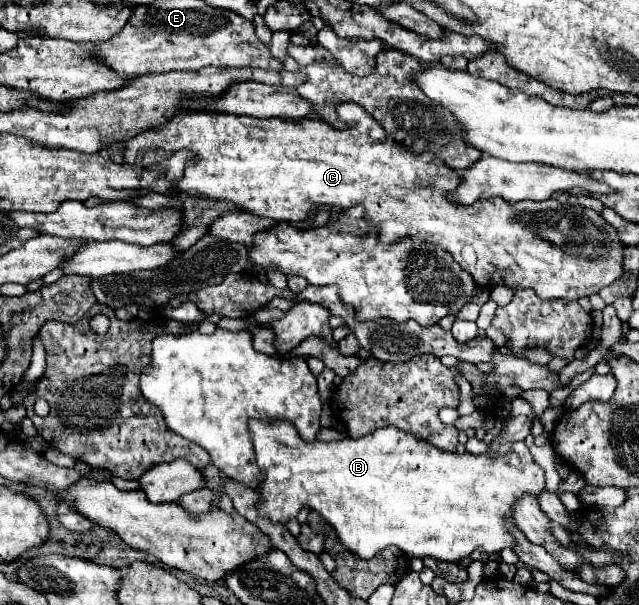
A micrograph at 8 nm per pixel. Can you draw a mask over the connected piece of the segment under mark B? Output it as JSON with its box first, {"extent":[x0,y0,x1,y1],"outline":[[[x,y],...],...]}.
{"extent":[250,420,546,562],"outline":[[[250,420],[250,434],[252,434],[252,444],[254,444],[254,454],[256,454],[256,462],[258,466],[266,472],[266,480],[258,486],[258,492],[262,494],[262,500],[256,508],[258,508],[258,514],[260,516],[266,516],[270,518],[274,524],[286,524],[290,518],[296,518],[298,512],[302,510],[302,506],[306,504],[310,510],[316,510],[338,534],[340,542],[344,546],[348,546],[348,550],[352,550],[356,556],[364,558],[364,560],[370,560],[376,556],[376,552],[380,552],[382,548],[386,546],[396,546],[400,548],[404,554],[408,556],[414,556],[414,558],[424,558],[424,556],[432,556],[432,558],[438,558],[438,560],[444,560],[444,562],[462,562],[464,558],[468,558],[474,550],[482,550],[486,554],[498,554],[502,552],[504,548],[514,548],[516,546],[516,540],[514,536],[510,534],[510,528],[518,528],[514,522],[512,522],[512,508],[516,504],[516,500],[520,500],[524,494],[532,494],[532,496],[540,496],[542,492],[546,492],[546,478],[544,478],[544,470],[532,460],[530,452],[528,452],[528,446],[524,442],[510,442],[510,444],[502,444],[498,446],[496,450],[492,452],[486,452],[486,454],[480,454],[480,456],[474,456],[470,452],[464,452],[464,454],[458,454],[458,452],[444,452],[412,434],[404,434],[404,430],[396,430],[396,428],[382,428],[382,430],[376,430],[374,434],[370,436],[364,436],[364,438],[358,438],[358,440],[352,440],[352,438],[344,438],[344,440],[338,440],[338,442],[320,442],[320,440],[314,440],[314,442],[304,442],[296,430],[294,424],[286,422],[286,420],[276,420],[276,422],[270,422],[270,424],[264,424],[260,420]]]}

